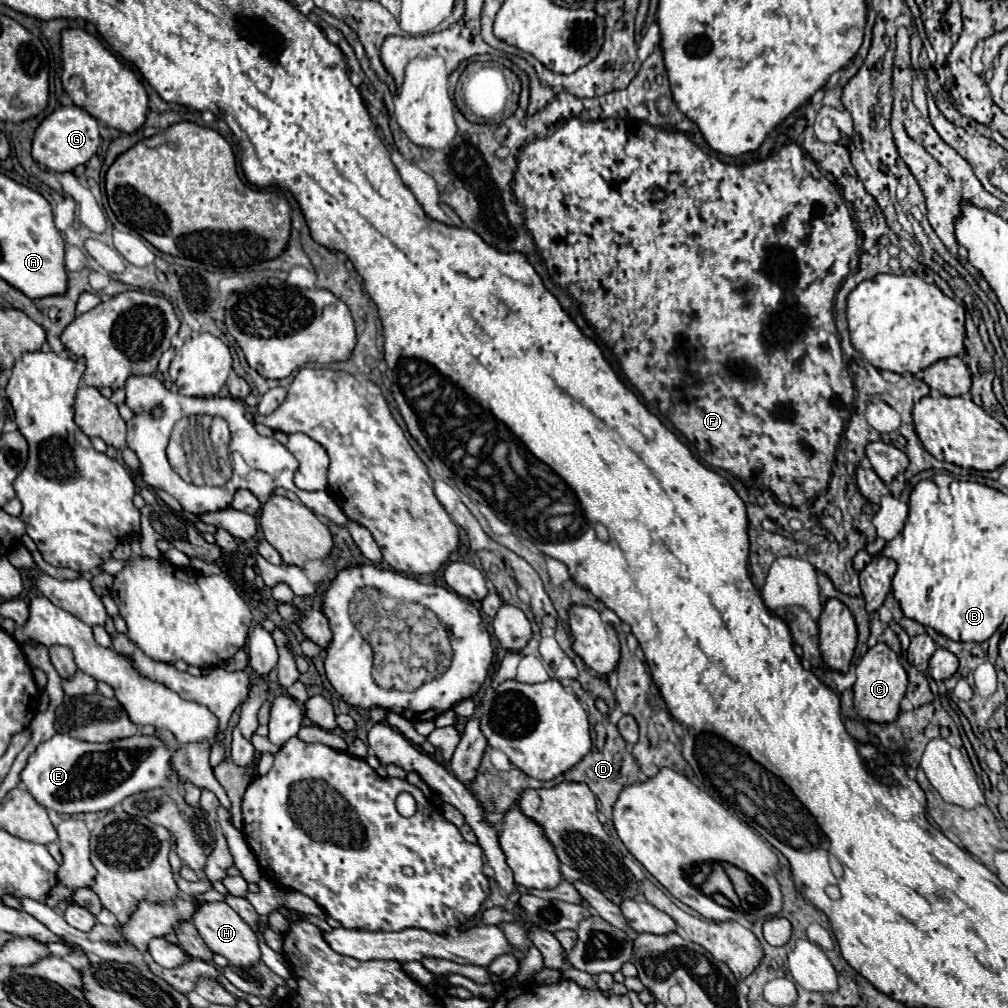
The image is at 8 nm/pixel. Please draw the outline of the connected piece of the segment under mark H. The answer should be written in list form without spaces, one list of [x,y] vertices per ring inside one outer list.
[[[205,902],[199,906],[199,912],[193,916],[193,924],[205,944],[215,952],[225,956],[233,966],[253,966],[259,962],[259,942],[253,928],[225,902]]]

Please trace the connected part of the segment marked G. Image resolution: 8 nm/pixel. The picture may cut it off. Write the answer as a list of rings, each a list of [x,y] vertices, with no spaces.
[[[61,106],[37,126],[33,134],[33,158],[39,166],[53,172],[69,172],[79,164],[85,164],[99,148],[99,124],[97,120],[79,106]]]

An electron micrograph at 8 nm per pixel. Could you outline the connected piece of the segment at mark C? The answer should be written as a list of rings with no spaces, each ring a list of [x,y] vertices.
[[[877,644],[861,658],[861,662],[855,668],[855,674],[857,674],[857,682],[853,686],[853,692],[855,692],[853,702],[859,718],[871,720],[877,724],[895,722],[899,716],[899,704],[907,692],[907,672],[899,664],[897,654],[889,646]]]

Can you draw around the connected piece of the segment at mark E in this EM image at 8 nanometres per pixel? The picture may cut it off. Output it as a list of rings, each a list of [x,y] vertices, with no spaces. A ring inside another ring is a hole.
[[[137,732],[131,738],[113,740],[107,744],[91,744],[69,738],[67,734],[55,734],[41,742],[29,756],[21,782],[27,792],[47,810],[59,814],[83,814],[111,810],[123,798],[151,790],[157,786],[179,788],[179,780],[171,770],[171,750],[155,736],[143,736]]]

